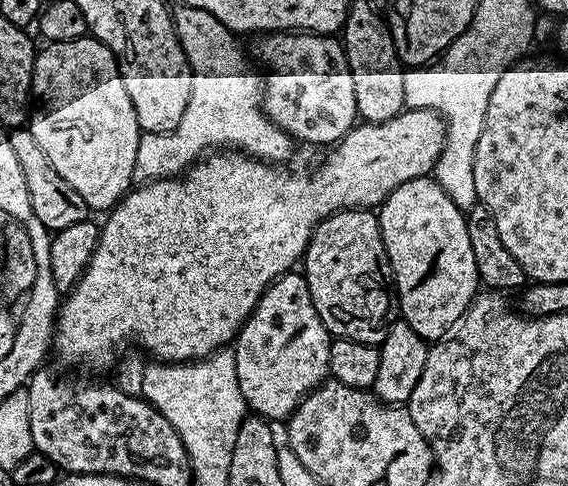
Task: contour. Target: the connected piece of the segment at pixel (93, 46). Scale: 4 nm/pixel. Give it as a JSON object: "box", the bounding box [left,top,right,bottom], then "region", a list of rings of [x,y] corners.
{"box":[27,36,142,212],"region":[[[86,36],[70,42],[50,42],[46,50],[33,59],[32,97],[36,103],[27,129],[31,136],[43,148],[47,160],[55,167],[55,172],[83,196],[90,211],[108,212],[129,193],[134,185],[135,152],[139,152],[139,140],[142,130],[135,116],[135,104],[131,104],[131,96],[127,96],[127,87],[123,84],[123,76],[117,67],[117,58],[98,38]]]}

